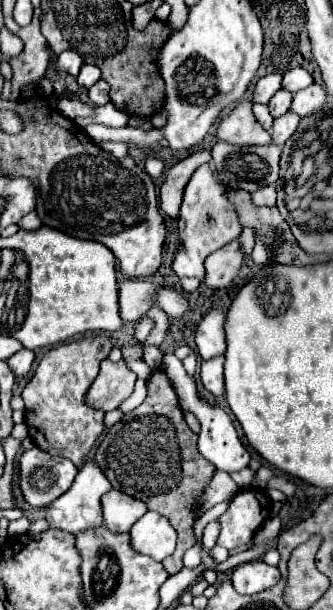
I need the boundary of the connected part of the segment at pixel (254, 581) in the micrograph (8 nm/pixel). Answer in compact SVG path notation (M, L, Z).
M251 560L235 568L233 586L239 594L257 594L275 586L279 578L281 574L277 566L269 566L263 560Z

